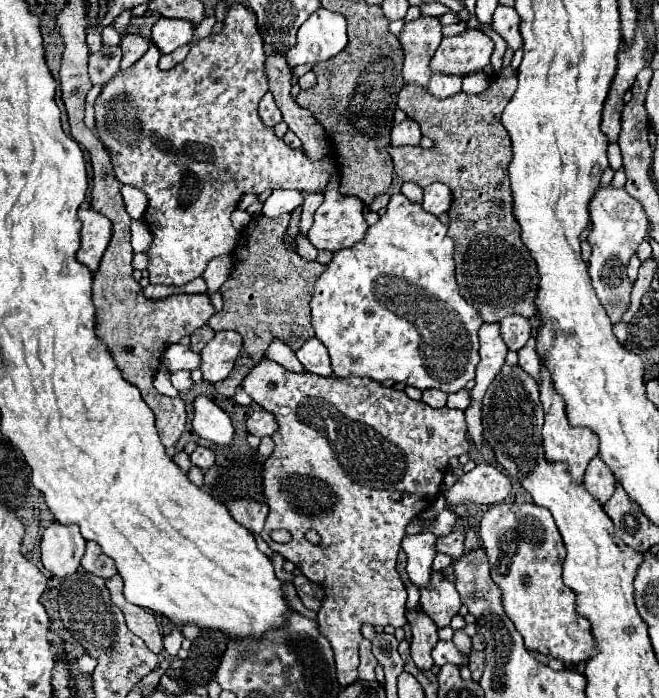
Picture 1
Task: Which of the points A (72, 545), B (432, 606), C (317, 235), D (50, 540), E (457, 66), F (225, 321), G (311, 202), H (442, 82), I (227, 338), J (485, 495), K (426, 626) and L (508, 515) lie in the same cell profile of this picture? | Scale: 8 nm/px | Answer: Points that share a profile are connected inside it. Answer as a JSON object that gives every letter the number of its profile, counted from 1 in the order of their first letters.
{"A":1,"B":2,"C":3,"D":1,"E":4,"F":5,"G":6,"H":7,"I":8,"J":9,"K":10,"L":11}

